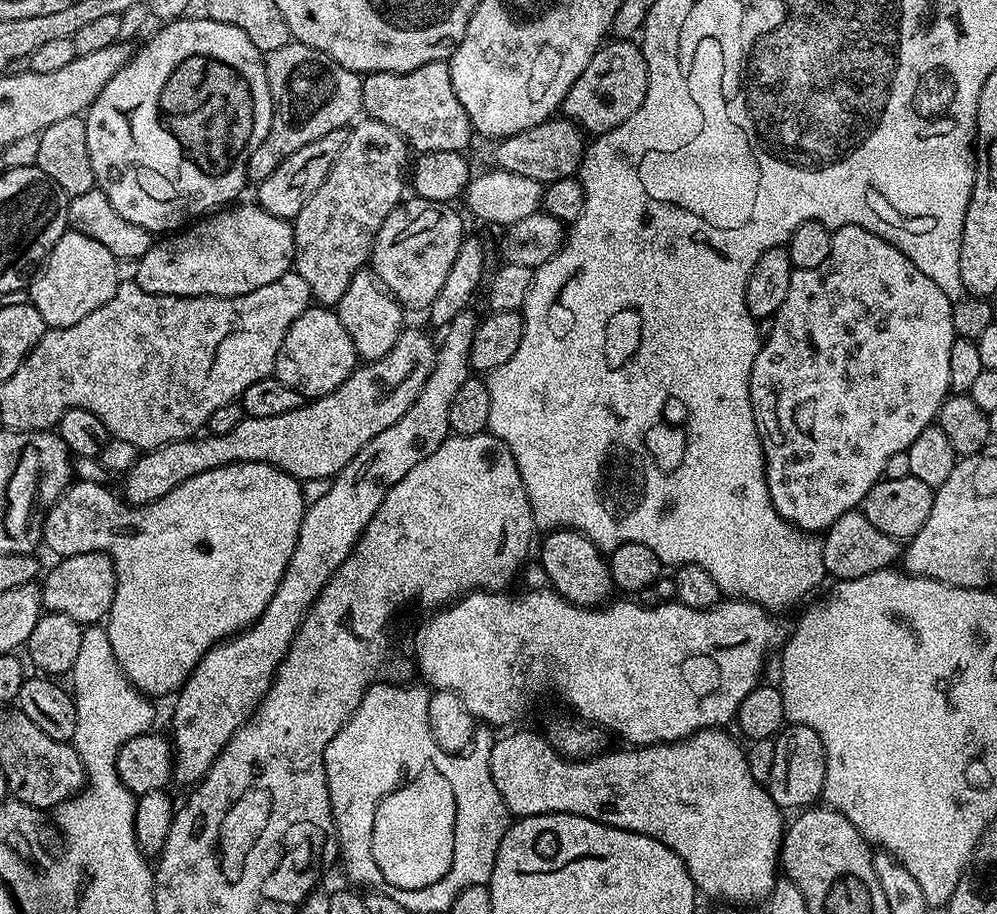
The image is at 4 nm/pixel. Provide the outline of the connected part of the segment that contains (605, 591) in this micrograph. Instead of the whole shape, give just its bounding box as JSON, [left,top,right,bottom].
[538,528,614,608]

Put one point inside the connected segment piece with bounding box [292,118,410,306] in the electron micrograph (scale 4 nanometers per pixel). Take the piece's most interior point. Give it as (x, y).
(333, 234)

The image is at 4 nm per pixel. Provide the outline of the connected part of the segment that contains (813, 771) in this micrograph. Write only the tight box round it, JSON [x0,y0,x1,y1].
[766,723,826,810]

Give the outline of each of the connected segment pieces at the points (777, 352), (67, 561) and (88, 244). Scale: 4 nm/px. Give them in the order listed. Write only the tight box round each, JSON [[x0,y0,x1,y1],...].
[[750,226,958,534],[40,552,116,626],[30,231,118,328]]

